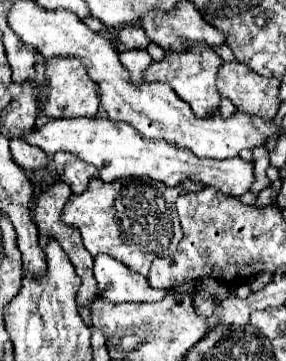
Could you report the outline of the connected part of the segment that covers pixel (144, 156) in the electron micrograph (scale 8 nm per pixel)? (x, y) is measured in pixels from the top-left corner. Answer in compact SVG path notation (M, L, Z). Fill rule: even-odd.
M103 118L49 120L41 128L33 128L29 134L25 134L23 140L33 146L39 146L47 154L65 150L79 156L81 160L99 168L101 180L117 180L123 176L147 174L149 178L161 180L167 186L179 186L183 180L191 180L191 182L201 182L205 186L213 186L223 194L237 198L245 194L255 180L253 164L241 160L239 156L229 160L199 158L187 148L177 148L165 140L145 138L143 134L135 132L135 128L131 128L129 124L115 124L113 120L103 120Z

